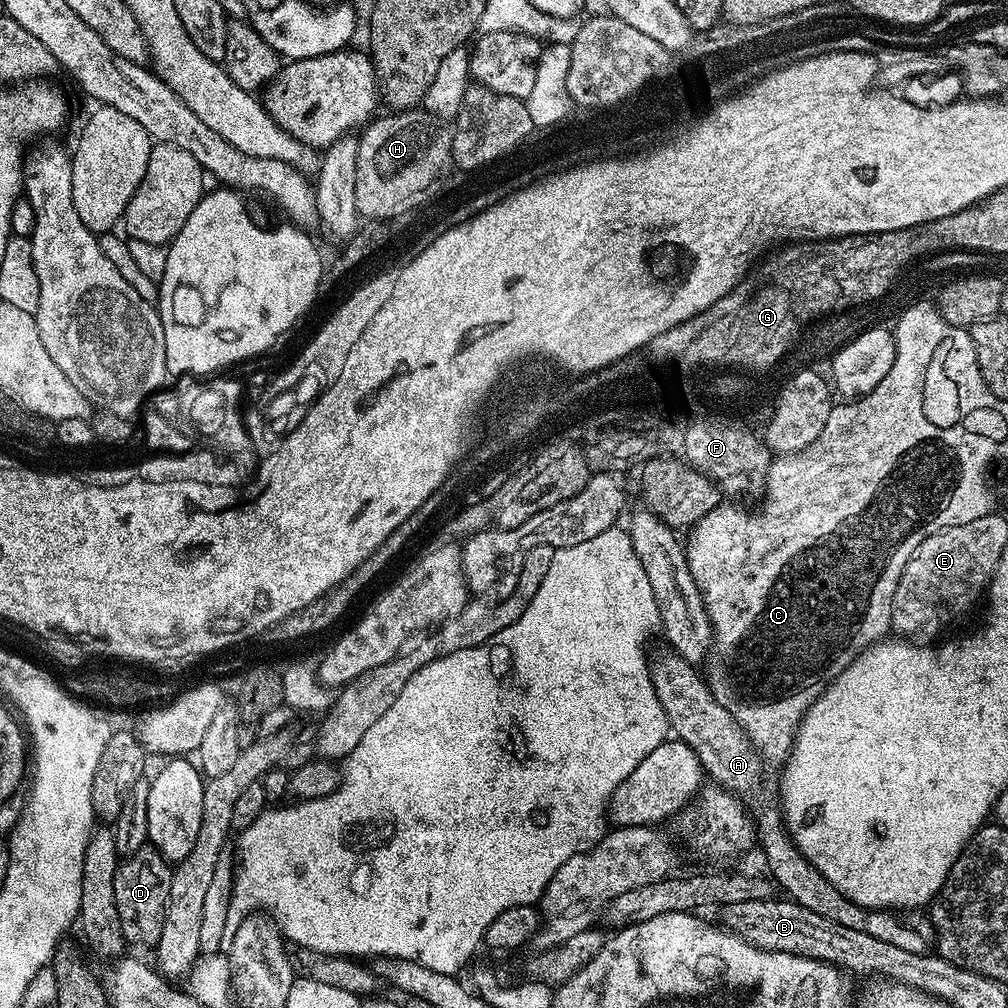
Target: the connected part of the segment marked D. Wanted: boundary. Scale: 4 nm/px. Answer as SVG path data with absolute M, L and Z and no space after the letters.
M141 850L135 856L127 857L119 865L114 874L114 902L117 904L125 945L155 949L158 938L162 938L164 907L168 901L171 881L172 872L169 865L154 850Z

